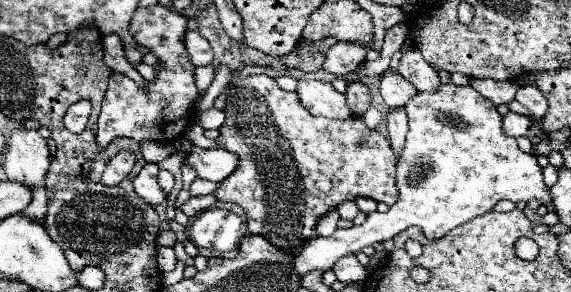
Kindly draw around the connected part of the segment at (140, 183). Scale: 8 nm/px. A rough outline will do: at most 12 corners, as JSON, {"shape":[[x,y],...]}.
{"shape":[[147,163],[133,179],[135,193],[149,205],[165,203],[159,167]]}

